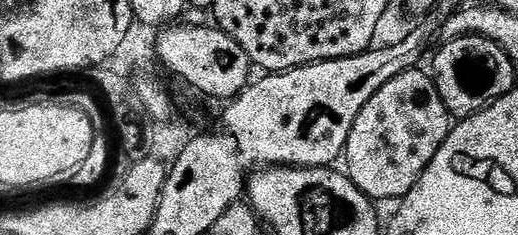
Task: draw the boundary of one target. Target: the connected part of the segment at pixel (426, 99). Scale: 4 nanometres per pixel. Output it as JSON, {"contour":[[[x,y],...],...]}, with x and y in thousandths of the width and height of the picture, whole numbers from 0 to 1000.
{"contour":[[[811,289],[790,294],[732,370],[708,455],[693,472],[685,540],[678,540],[662,655],[662,719],[685,796],[722,860],[764,860],[782,843],[867,570],[871,489],[859,464],[834,323],[813,306]]]}

